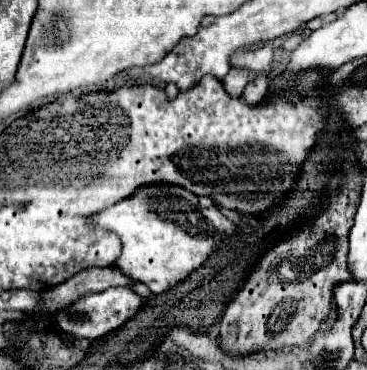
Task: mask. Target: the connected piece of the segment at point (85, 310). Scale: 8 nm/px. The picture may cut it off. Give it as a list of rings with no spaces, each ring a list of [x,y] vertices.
[[[109,288],[99,294],[87,294],[81,300],[77,300],[71,308],[59,312],[55,316],[55,322],[61,332],[71,334],[75,338],[87,338],[95,340],[101,338],[117,328],[121,328],[129,318],[133,318],[141,308],[141,296],[133,288]]]

